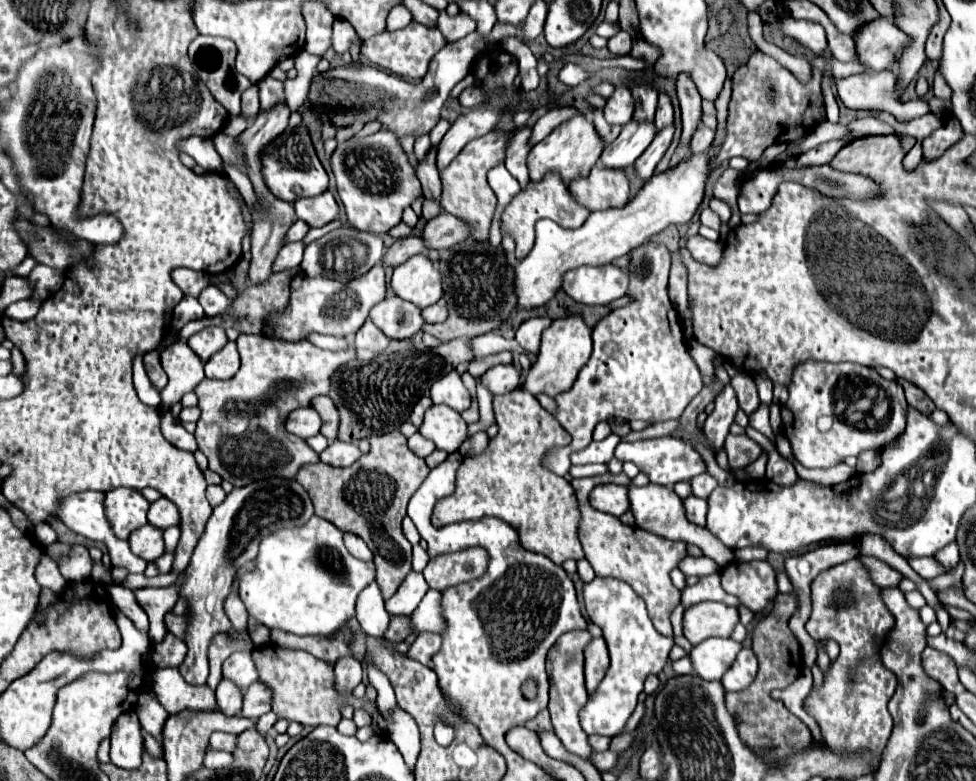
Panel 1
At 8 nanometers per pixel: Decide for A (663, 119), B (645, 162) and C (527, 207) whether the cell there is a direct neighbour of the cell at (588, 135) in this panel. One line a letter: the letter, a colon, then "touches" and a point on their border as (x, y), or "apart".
A: apart
B: apart
C: touches (552, 172)

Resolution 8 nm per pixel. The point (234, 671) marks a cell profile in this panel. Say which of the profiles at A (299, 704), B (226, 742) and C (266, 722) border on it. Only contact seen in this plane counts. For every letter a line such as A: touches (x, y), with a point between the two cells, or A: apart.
A: touches (254, 666)
B: apart
C: apart

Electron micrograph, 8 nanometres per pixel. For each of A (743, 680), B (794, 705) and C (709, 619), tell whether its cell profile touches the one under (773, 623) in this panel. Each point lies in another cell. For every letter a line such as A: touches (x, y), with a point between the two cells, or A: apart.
A: touches (754, 676)
B: touches (796, 716)
C: apart

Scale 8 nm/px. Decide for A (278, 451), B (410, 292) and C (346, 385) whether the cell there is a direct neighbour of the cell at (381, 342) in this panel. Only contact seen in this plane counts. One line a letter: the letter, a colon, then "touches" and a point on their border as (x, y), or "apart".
A: touches (355, 351)
B: apart
C: touches (368, 361)

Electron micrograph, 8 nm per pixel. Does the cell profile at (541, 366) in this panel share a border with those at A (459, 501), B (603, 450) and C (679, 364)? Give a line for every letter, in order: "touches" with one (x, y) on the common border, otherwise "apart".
A: touches (527, 391)
B: apart
C: touches (582, 366)

